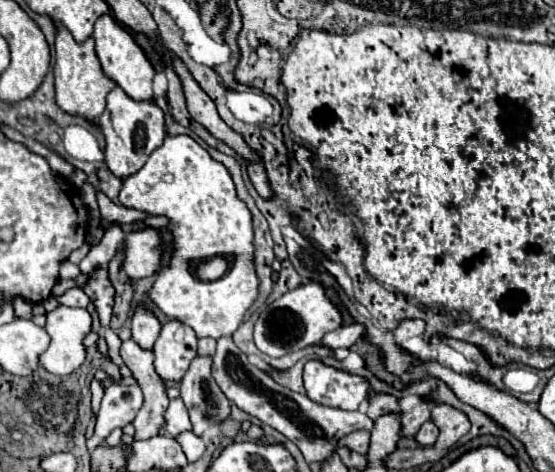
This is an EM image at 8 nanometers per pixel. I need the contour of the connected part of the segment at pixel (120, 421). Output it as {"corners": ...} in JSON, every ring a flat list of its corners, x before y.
{"corners":[[112,385,104,391,94,435,86,441,88,449,98,447,114,427,124,427,134,421,142,407,142,391,136,385]]}

